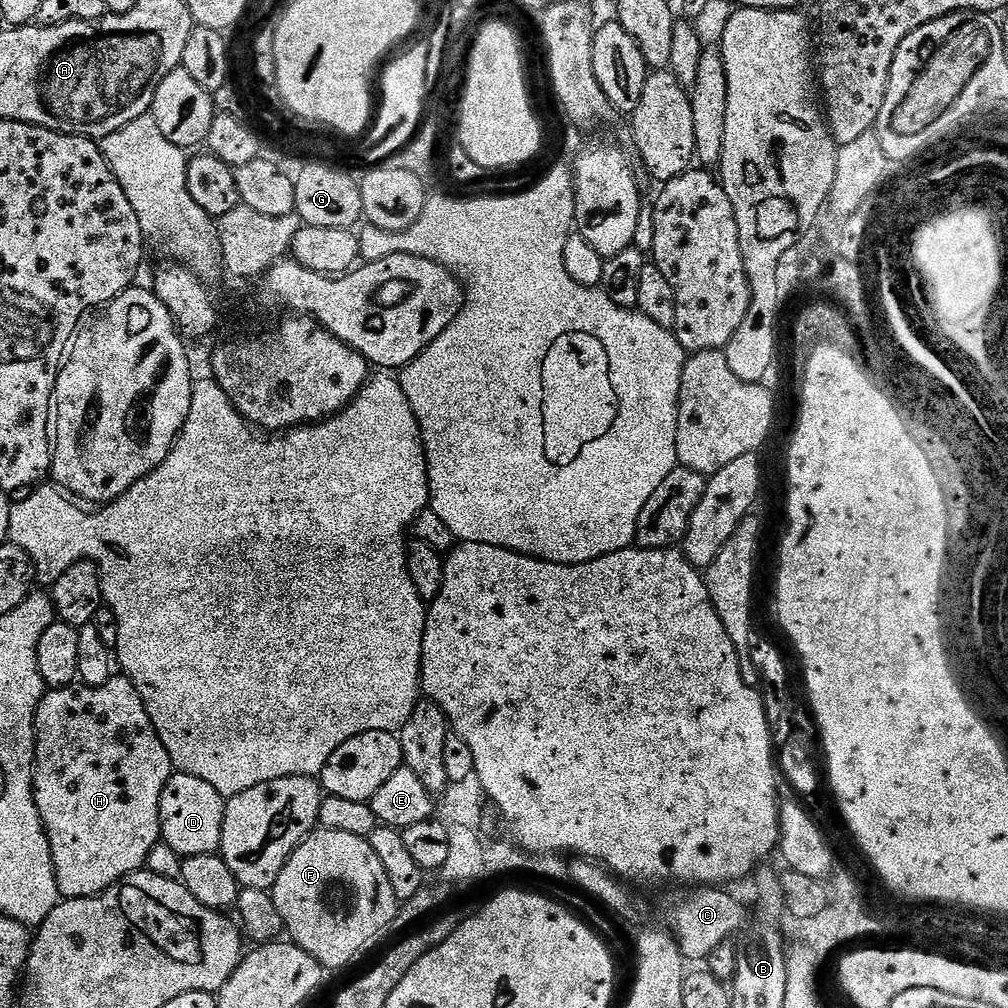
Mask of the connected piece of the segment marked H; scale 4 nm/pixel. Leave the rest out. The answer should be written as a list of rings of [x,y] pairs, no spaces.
[[[123,674],[113,675],[105,685],[97,688],[85,686],[69,686],[67,688],[53,688],[45,691],[36,711],[36,805],[44,823],[44,829],[50,842],[50,850],[54,858],[54,870],[61,897],[69,900],[97,896],[105,892],[111,884],[117,884],[124,876],[131,872],[139,872],[148,863],[150,850],[161,843],[160,834],[160,799],[166,782],[174,774],[170,754],[166,754],[166,746],[158,738],[154,726],[150,722],[150,714],[146,714],[146,706],[128,677]]]

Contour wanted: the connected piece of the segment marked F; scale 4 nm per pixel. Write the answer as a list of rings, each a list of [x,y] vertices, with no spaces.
[[[317,827],[300,841],[270,891],[284,923],[284,932],[292,935],[289,936],[291,943],[306,950],[306,954],[313,956],[326,970],[354,963],[384,931],[389,931],[397,916],[394,886],[390,886],[390,878],[386,878],[386,870],[378,854],[374,854],[365,837],[342,834],[342,830]]]

